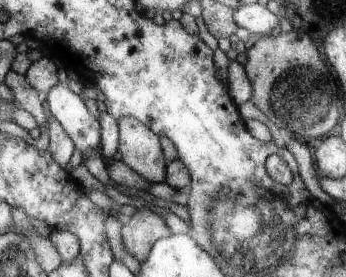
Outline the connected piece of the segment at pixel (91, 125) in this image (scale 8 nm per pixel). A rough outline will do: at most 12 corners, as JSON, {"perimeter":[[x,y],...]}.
{"perimeter":[[59,82],[45,105],[70,135],[90,174],[108,183],[98,154],[101,123]]}

